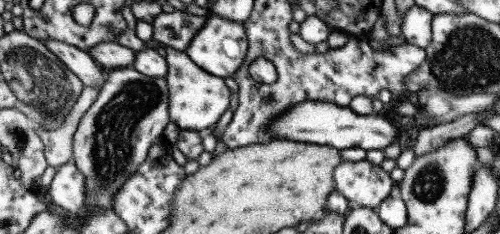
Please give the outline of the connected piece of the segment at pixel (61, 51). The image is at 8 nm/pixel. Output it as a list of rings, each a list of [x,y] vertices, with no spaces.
[[[46,40],[43,44],[53,55],[62,60],[74,75],[78,76],[84,86],[100,85],[101,87],[105,82],[106,70],[88,53],[78,49],[78,47],[56,40]]]

